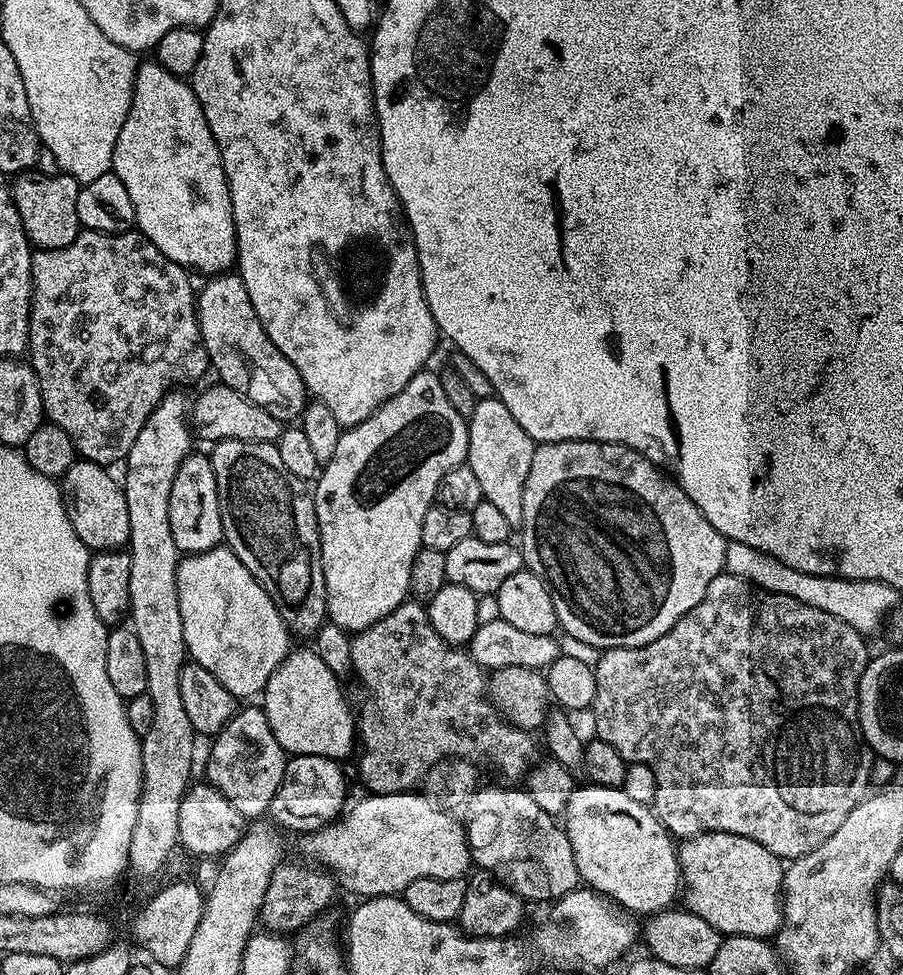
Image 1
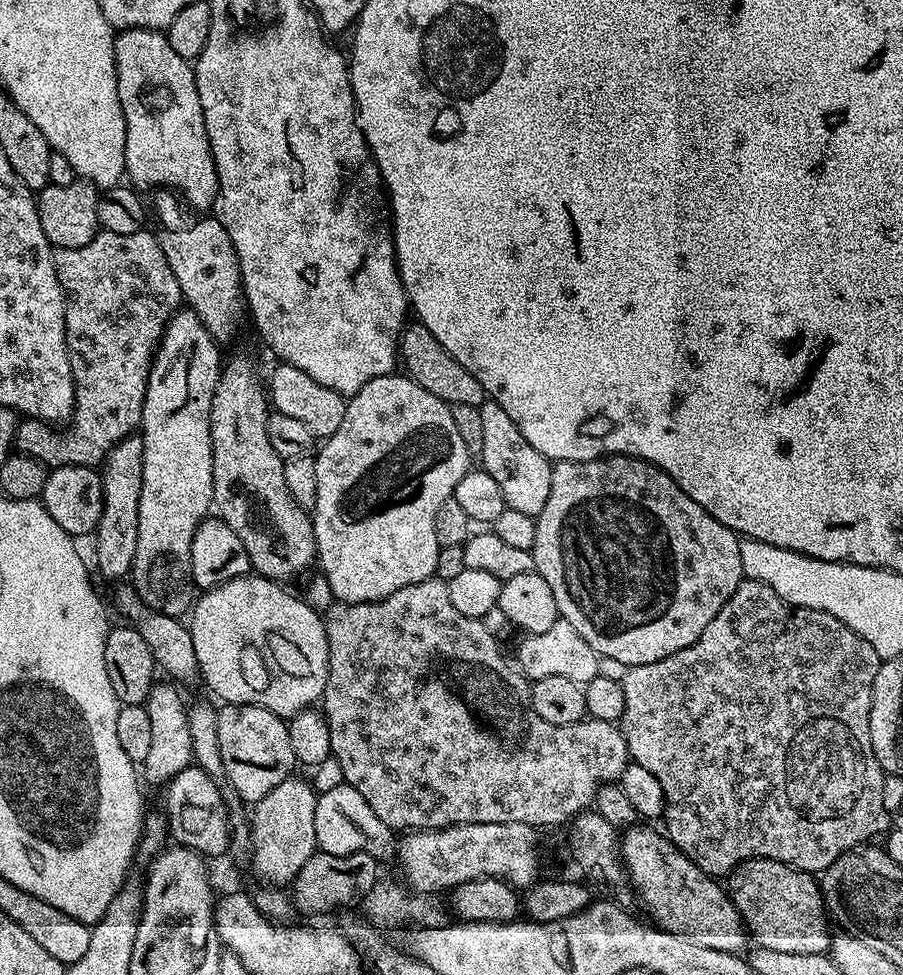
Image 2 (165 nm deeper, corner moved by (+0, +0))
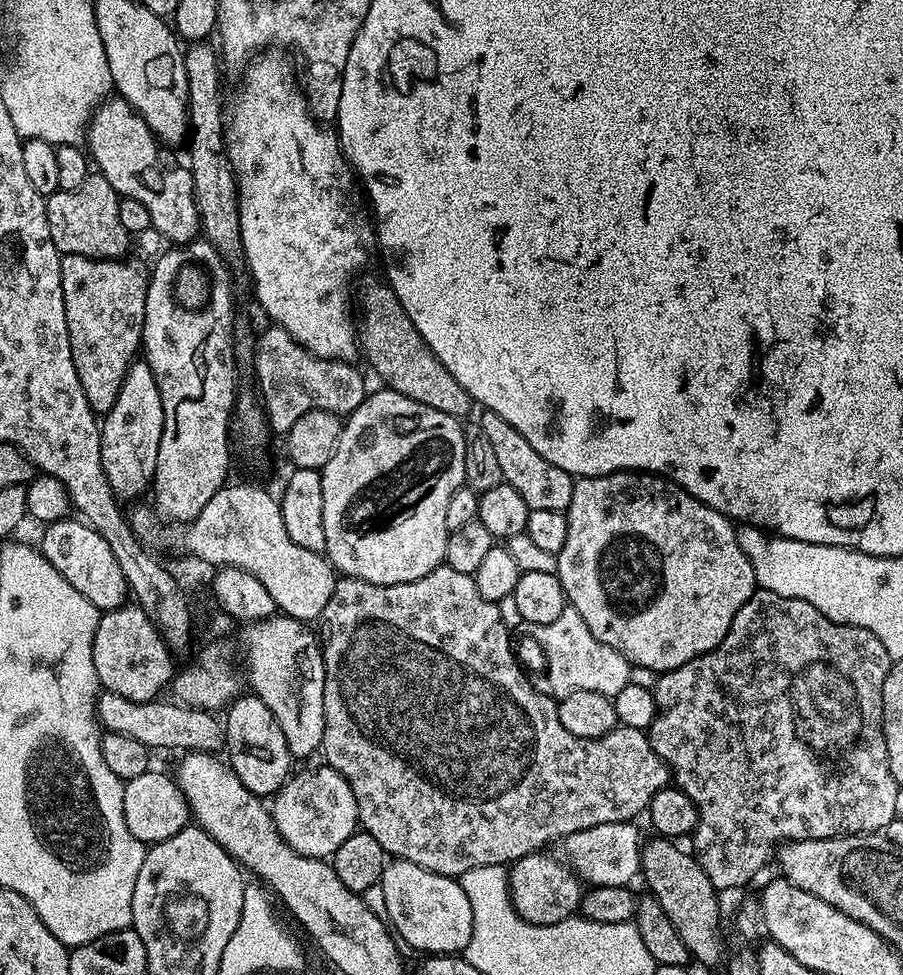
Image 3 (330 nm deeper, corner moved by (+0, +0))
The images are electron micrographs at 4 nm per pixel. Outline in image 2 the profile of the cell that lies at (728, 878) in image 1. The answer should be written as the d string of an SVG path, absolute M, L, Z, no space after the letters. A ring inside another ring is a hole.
M745 860L727 877L726 891L740 911L740 919L743 920L745 929L759 947L783 950L785 954L818 954L829 951L830 920L824 907L824 895L820 892L820 885L813 873L799 872L797 868L773 860Z

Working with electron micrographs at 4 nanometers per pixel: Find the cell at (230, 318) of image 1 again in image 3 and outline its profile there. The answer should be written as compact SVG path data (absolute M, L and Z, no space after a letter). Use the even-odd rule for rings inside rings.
M119 94L113 95L104 101L92 114L92 121L88 124L88 134L86 137L86 151L98 167L99 175L114 186L114 190L121 196L134 198L134 202L142 202L146 210L150 210L150 222L155 231L160 231L166 239L172 240L173 245L179 246L188 244L201 235L200 215L196 209L196 199L194 198L194 182L192 173L188 171L183 163L176 161L176 156L171 147L160 143L146 126L146 122L137 112L123 100Z

